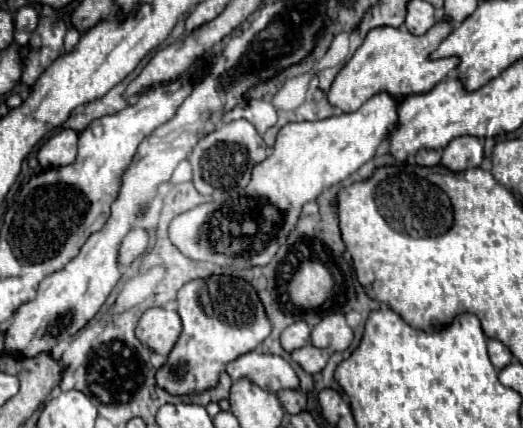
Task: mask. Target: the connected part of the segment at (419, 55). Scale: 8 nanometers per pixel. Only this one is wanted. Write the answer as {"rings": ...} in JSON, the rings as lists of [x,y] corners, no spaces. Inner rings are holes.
{"rings":[[[446,18],[436,22],[422,36],[414,36],[404,28],[392,28],[392,26],[372,28],[366,34],[362,46],[338,72],[330,88],[330,104],[334,104],[340,112],[354,112],[378,92],[388,92],[396,98],[406,98],[412,94],[422,94],[432,90],[440,80],[452,74],[460,62],[460,58],[456,56],[438,58],[438,60],[430,58],[430,54],[440,46],[440,42],[450,34],[452,28],[454,22]]]}

